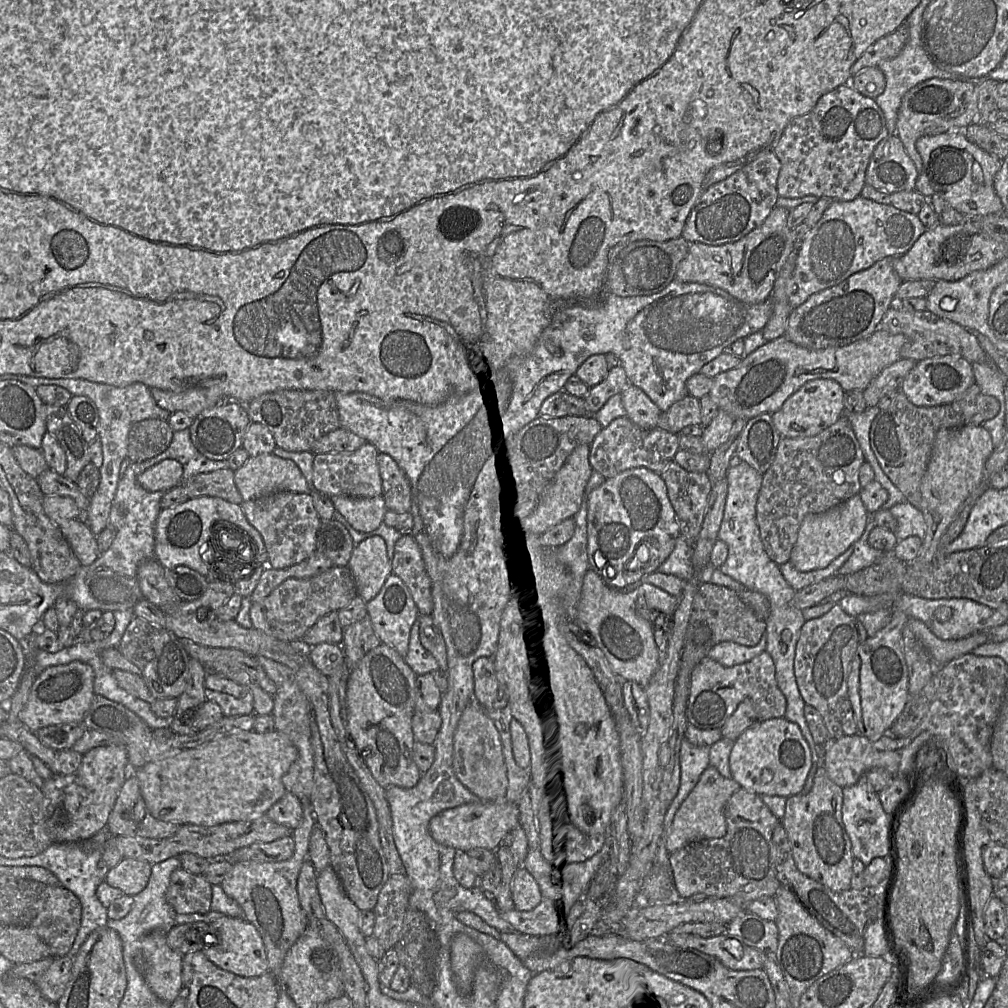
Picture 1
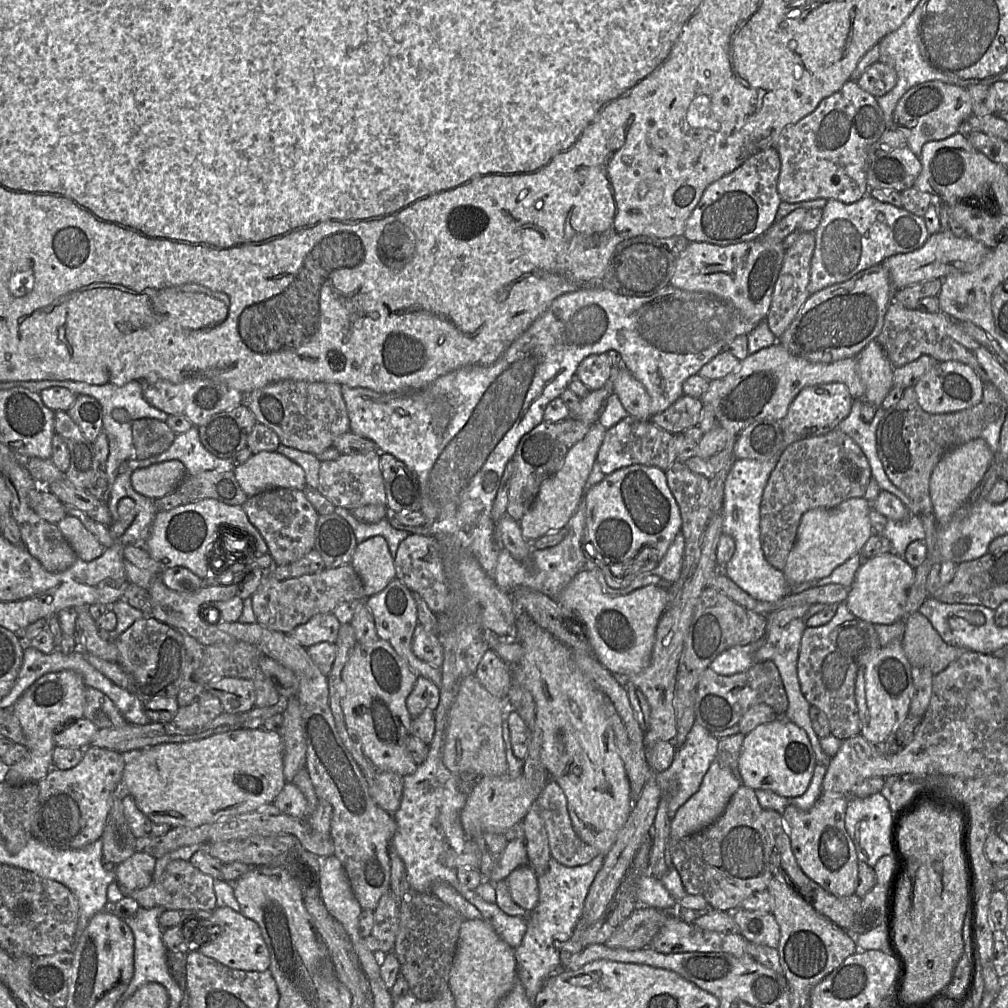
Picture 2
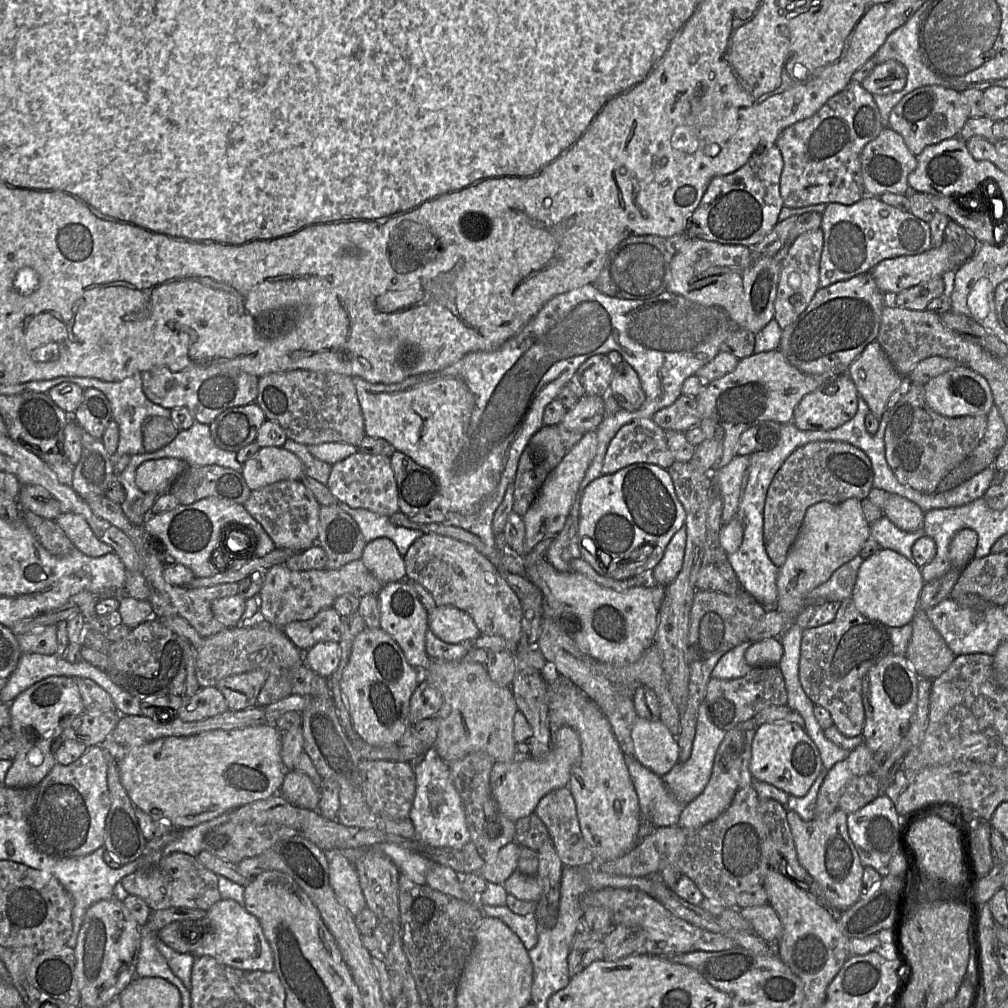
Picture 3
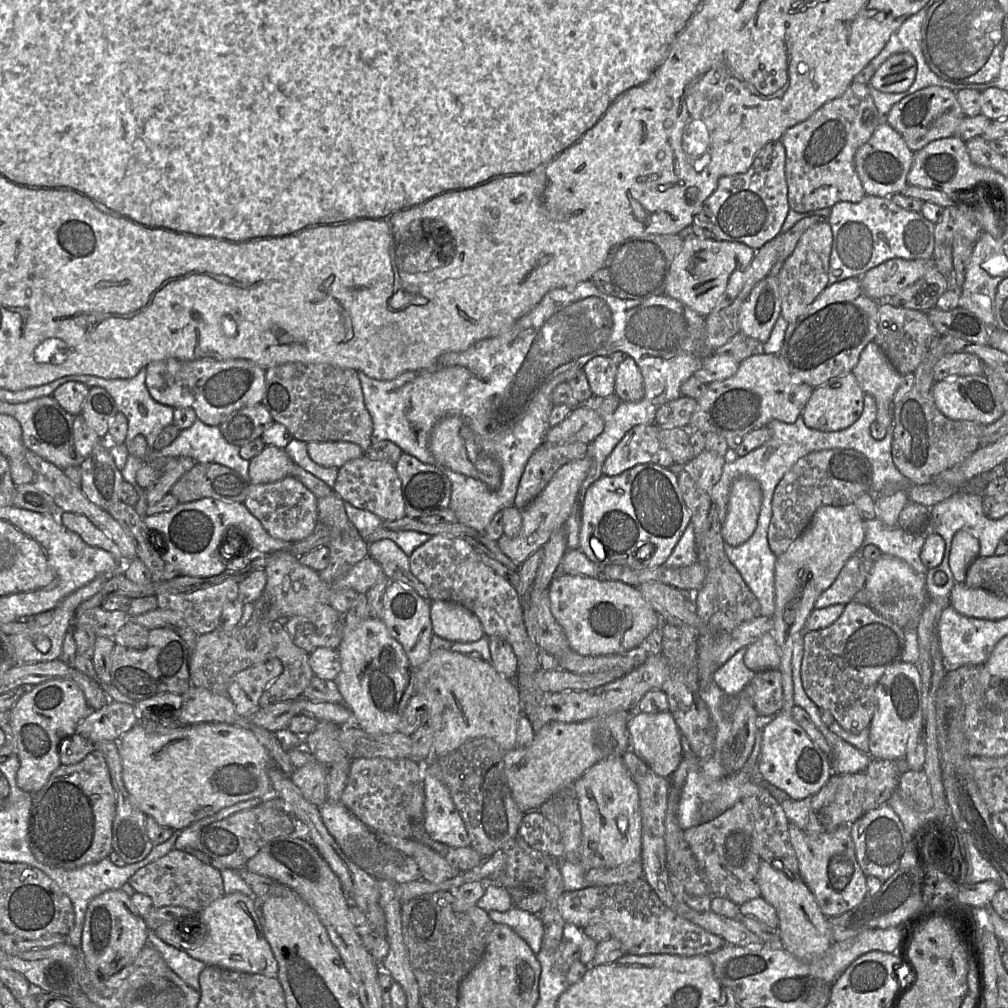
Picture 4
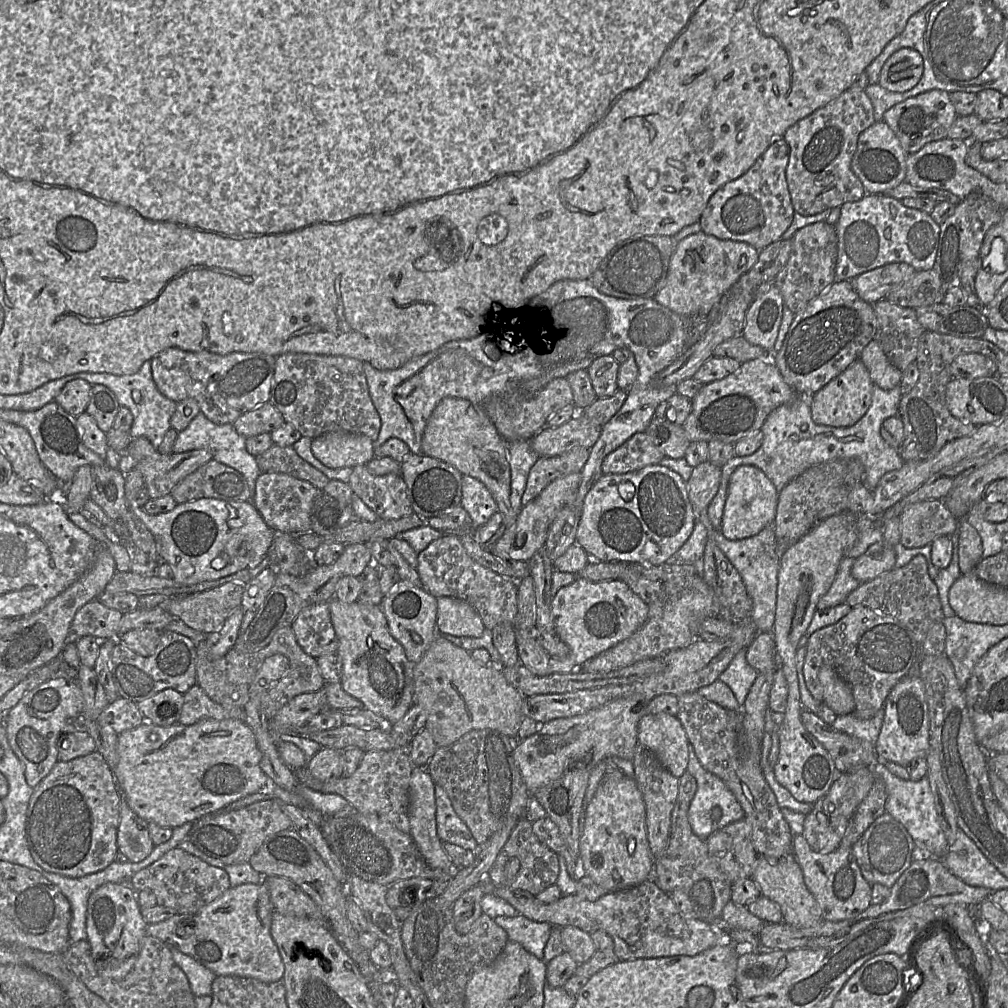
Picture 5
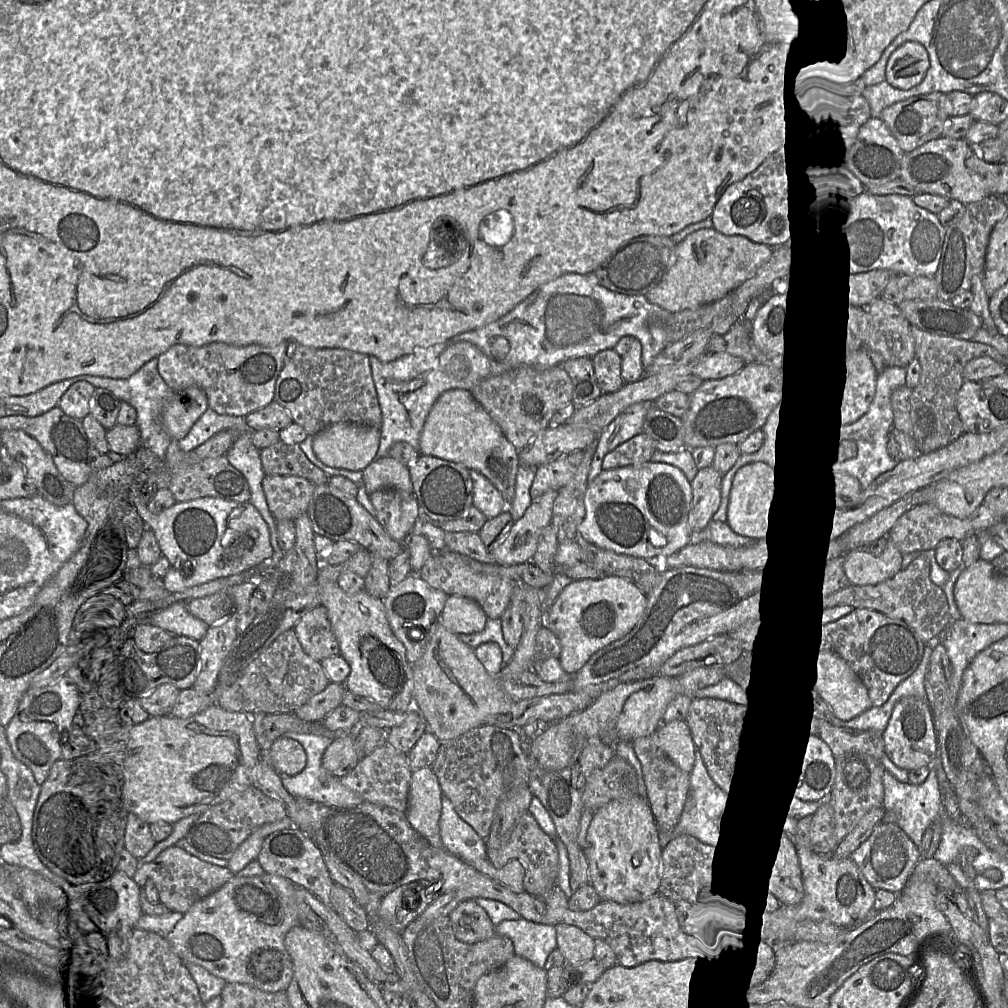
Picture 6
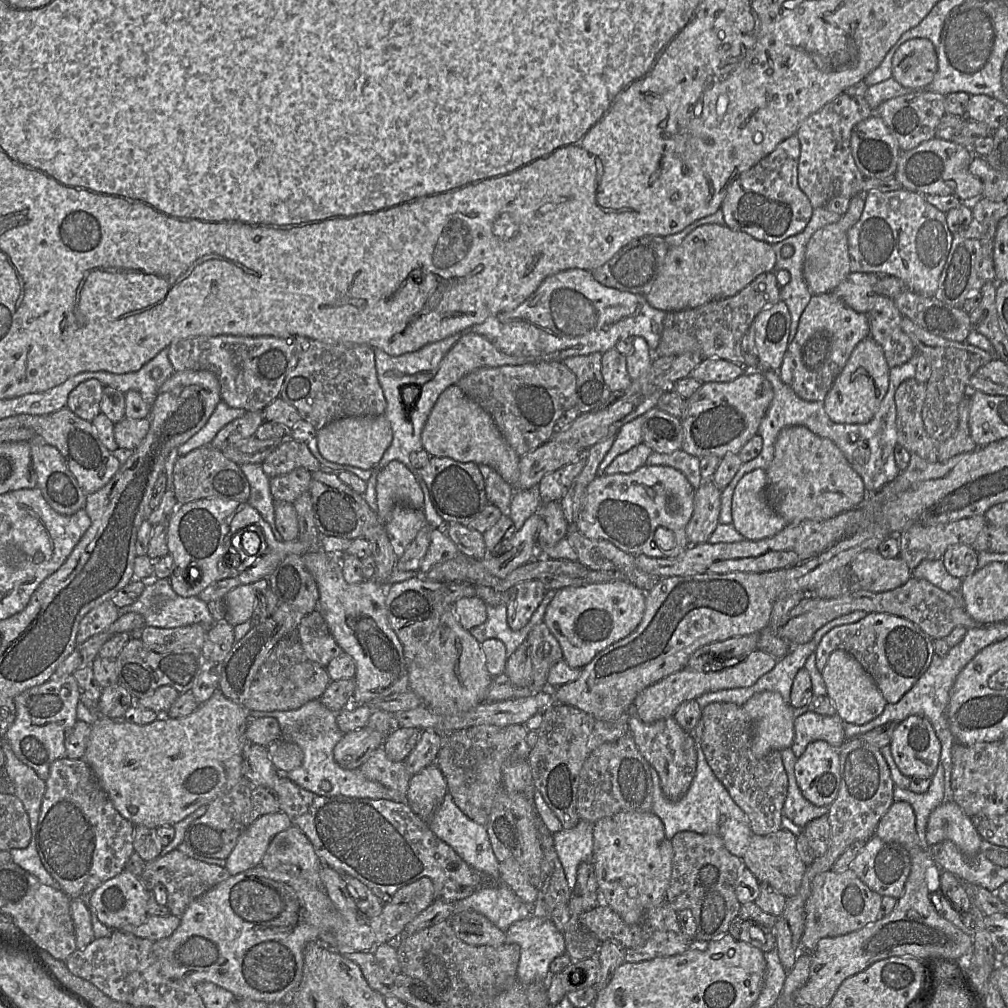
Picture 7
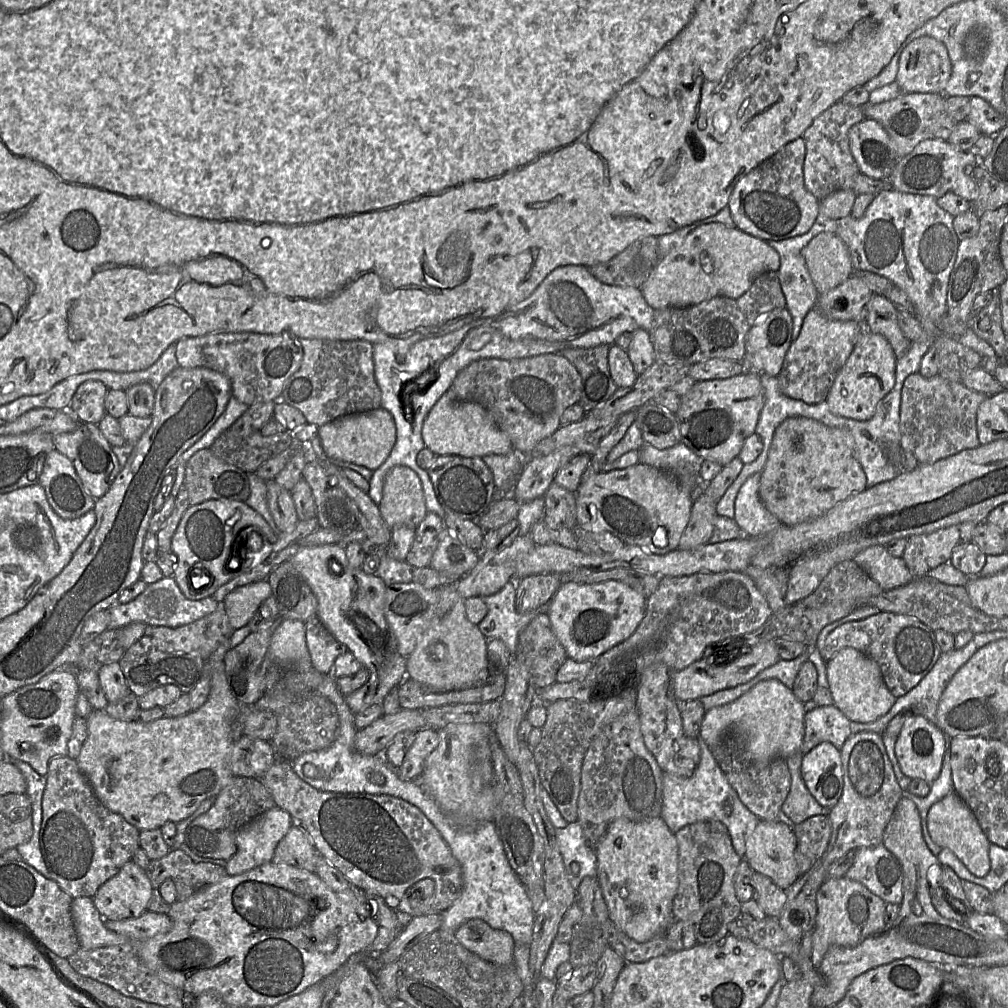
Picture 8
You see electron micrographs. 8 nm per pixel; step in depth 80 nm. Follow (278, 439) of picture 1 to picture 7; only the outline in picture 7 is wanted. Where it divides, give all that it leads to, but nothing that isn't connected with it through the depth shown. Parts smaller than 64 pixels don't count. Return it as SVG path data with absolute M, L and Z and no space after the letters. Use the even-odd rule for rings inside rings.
M301 336L286 338L293 338L298 362L285 377L279 398L295 407L302 420L311 424L318 431L331 422L342 418L377 416L384 413L386 401L377 379L372 347L354 343L324 343Z

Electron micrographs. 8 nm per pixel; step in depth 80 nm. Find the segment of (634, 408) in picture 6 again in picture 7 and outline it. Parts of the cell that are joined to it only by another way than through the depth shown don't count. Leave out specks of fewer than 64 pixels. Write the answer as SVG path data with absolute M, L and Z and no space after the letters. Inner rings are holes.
M638 416L622 425L615 433L615 440L610 450L601 461L598 473L604 473L605 468L620 454L643 442L644 416Z

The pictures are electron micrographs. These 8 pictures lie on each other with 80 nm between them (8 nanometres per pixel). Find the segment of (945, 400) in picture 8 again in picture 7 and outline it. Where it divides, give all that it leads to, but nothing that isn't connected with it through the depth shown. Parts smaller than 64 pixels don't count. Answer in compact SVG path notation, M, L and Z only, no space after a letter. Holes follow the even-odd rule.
M914 377L903 381L895 392L896 406L896 428L897 443L914 453L927 462L944 461L959 453L968 452L976 449L978 446L973 441L969 429L969 399L967 396L962 398L958 405L958 426L954 433L944 439L937 440L928 435L922 420L922 407L926 396L926 385L918 382Z

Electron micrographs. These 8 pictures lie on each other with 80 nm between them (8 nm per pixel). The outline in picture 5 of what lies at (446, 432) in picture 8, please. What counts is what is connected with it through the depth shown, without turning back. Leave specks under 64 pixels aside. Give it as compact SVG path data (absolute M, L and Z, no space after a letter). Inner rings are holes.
M445 397L433 410L422 437L423 454L452 465L463 475L481 481L496 501L505 526L512 526L518 517L510 503L511 471L507 457L508 441L497 431L485 410L469 400Z

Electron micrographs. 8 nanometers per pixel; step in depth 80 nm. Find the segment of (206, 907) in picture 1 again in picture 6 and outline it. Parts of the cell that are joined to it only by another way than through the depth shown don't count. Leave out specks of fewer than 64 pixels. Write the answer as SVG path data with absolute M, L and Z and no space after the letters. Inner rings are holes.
M173 846L166 849L153 863L141 868L135 881L143 891L155 887L160 902L171 912L185 914L195 903L221 888L234 876L227 867L209 864Z

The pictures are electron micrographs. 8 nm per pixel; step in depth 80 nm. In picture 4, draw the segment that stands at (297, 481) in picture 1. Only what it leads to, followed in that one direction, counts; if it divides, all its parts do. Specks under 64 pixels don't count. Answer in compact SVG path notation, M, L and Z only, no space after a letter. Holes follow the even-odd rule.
M266 445L258 455L249 460L249 482L250 484L260 484L278 481L290 475L294 463L284 449Z

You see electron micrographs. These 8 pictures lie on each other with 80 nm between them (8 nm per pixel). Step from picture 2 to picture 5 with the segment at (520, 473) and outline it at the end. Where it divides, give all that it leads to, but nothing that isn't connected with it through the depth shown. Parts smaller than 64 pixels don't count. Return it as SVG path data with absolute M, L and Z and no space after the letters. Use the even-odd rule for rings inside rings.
M575 447L557 456L539 457L529 471L522 505L537 497L553 480L581 472L588 457L589 449L585 447Z

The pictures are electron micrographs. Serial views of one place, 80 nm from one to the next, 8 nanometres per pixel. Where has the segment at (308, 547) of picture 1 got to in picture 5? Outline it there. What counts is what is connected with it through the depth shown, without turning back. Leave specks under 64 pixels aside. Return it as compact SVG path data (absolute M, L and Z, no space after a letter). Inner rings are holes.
M261 473L256 480L251 502L274 531L302 534L311 532L310 515L319 491L311 483L285 473Z

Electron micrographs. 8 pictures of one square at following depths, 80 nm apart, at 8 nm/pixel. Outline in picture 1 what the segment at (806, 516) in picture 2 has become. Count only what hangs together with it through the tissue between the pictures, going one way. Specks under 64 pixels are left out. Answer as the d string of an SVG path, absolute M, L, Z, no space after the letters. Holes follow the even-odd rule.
M859 495L853 496L825 512L807 514L798 530L790 562L796 570L801 572L827 567L862 536L868 519L869 513Z

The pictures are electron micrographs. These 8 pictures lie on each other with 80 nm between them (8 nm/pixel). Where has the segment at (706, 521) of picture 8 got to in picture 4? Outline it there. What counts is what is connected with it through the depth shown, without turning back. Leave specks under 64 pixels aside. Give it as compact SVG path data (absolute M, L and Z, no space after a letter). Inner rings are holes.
M705 449L683 466L695 484L710 494L711 489L721 478L725 461L725 457Z

